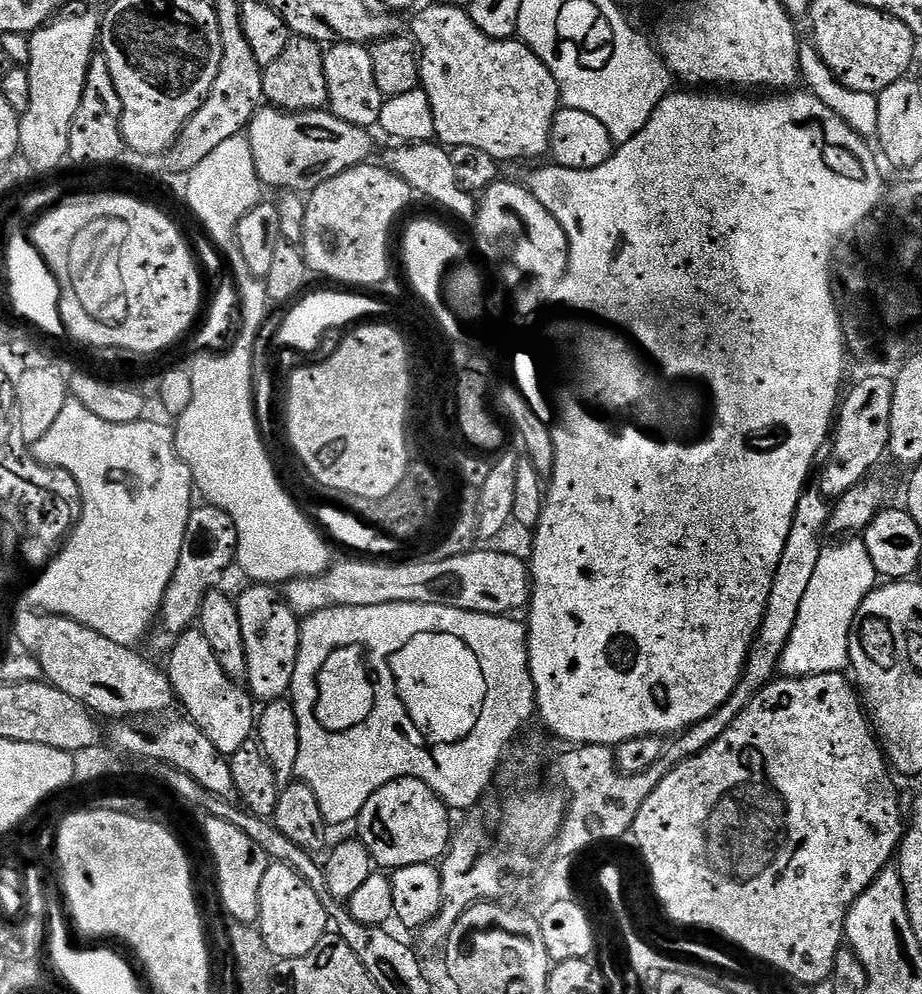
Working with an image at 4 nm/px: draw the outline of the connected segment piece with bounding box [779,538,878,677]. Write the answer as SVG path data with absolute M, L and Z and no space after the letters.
M848 539L852 540L844 540L833 548L825 547L818 558L818 566L814 566L814 578L810 578L810 586L806 594L802 594L802 606L798 606L798 622L794 622L790 642L786 642L786 650L780 659L779 671L785 677L844 672L849 667L851 626L863 600L877 587L878 577L874 562L870 562L870 554L866 554L863 539Z

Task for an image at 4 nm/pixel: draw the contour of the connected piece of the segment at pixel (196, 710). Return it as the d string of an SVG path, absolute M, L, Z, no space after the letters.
M196 626L183 632L168 653L166 663L166 673L175 699L185 708L183 711L187 719L196 724L198 730L210 738L210 742L214 742L214 750L230 758L246 747L253 739L257 726L257 709L252 709L254 701L251 695L237 681L229 678L222 666L218 666L218 658L214 658L214 650L206 634L202 634Z

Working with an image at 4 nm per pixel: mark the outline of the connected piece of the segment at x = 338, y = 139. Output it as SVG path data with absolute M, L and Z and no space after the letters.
M275 106L261 107L260 111L256 113L246 129L246 135L250 144L250 150L254 154L254 166L256 173L260 175L261 185L267 186L268 184L275 190L287 190L290 192L299 192L301 194L311 194L318 186L322 186L322 182L326 182L330 178L334 178L338 174L342 174L346 170L356 168L360 164L365 163L369 159L368 156L372 152L372 135L373 133L367 128L359 128L350 122L342 122L342 118L335 116L331 110L321 110L319 108L309 108L307 110L281 110Z

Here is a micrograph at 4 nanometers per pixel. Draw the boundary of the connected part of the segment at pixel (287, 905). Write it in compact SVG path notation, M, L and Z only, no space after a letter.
M269 863L266 874L262 874L262 886L258 890L260 919L258 927L272 955L280 960L302 958L318 946L318 942L329 931L330 919L322 902L304 881L298 871L290 865Z

